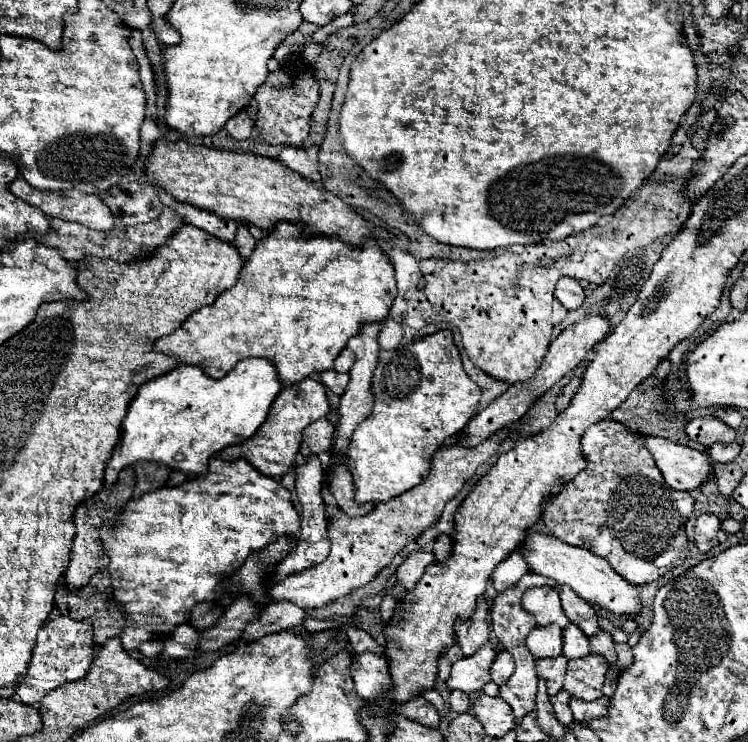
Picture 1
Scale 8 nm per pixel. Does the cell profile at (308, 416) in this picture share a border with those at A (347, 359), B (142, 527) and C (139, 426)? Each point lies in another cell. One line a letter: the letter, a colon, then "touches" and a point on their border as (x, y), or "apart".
A: apart
B: touches (246, 462)
C: touches (256, 429)

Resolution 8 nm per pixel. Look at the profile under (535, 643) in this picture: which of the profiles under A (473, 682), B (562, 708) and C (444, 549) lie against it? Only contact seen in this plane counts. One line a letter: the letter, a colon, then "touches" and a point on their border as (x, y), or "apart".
A: apart
B: apart
C: apart

